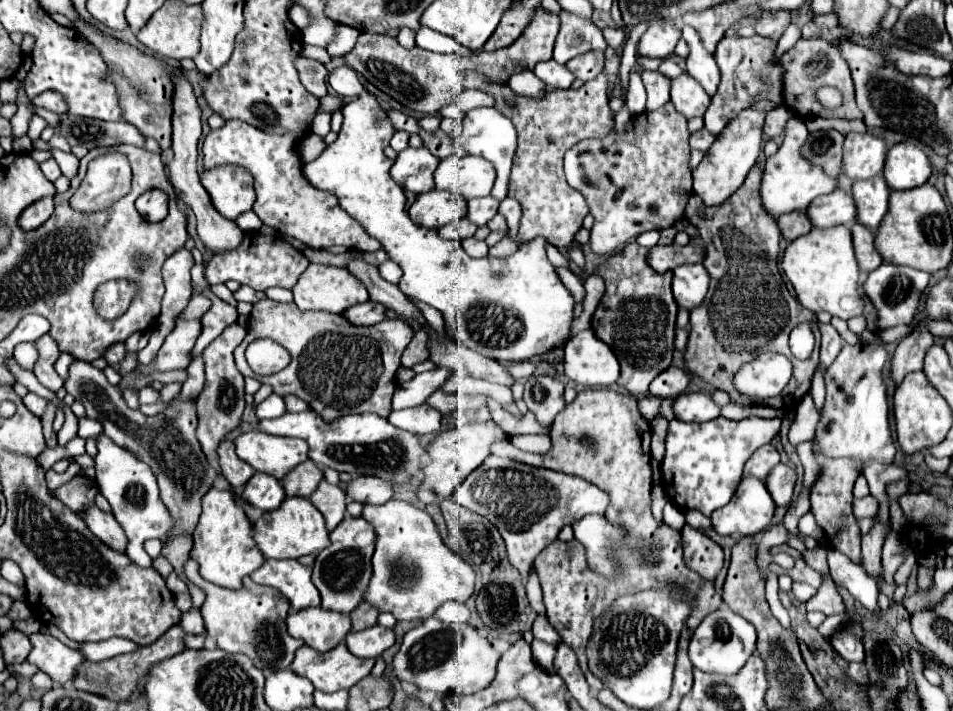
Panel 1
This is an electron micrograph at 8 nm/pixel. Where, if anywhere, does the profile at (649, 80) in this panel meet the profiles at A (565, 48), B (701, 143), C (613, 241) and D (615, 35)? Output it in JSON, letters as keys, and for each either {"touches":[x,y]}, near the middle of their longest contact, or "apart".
{"A":"apart","B":"apart","C":{"touches":[658,108]},"D":"apart"}

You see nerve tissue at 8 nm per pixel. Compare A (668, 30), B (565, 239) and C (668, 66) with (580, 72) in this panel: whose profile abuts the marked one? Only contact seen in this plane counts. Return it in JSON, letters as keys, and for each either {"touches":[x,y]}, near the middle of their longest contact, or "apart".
{"A":"apart","B":{"touches":[593,78]},"C":"apart"}

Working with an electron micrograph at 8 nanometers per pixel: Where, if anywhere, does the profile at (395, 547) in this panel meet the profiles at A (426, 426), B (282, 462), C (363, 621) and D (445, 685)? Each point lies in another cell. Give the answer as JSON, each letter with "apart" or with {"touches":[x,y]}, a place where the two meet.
{"A":"apart","B":"apart","C":{"touches":[372,605]},"D":{"touches":[423,619]}}

